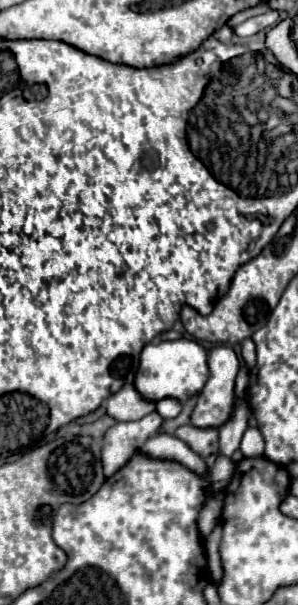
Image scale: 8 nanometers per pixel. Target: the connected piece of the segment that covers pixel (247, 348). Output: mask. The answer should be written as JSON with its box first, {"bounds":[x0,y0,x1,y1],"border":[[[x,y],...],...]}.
{"bounds":[242,339,256,367],"border":[[[244,339],[242,341],[242,359],[244,359],[244,363],[248,367],[256,365],[256,347],[254,347],[252,339]]]}

